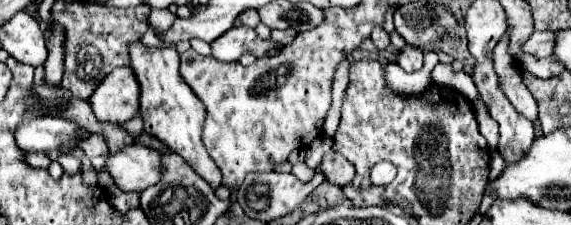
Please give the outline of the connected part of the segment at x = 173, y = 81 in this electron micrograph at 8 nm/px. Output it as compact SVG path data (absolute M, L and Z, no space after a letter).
M143 42L129 44L131 68L141 86L141 110L139 114L145 120L145 128L151 136L167 144L175 154L179 154L213 190L221 186L221 172L215 162L209 158L201 134L205 122L205 106L187 86L179 74L179 52L171 46L147 48Z

